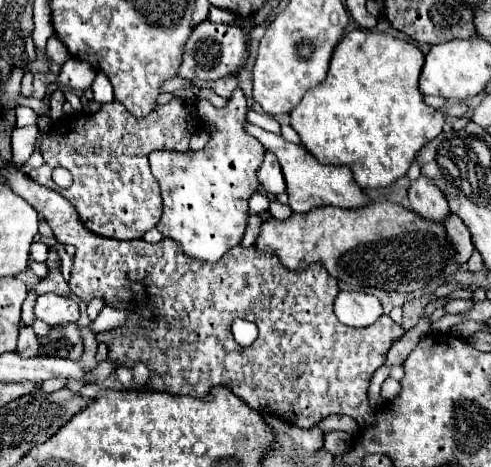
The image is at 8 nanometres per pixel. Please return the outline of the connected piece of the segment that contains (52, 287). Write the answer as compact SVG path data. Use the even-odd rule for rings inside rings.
M51 248L48 252L46 265L48 267L48 275L45 280L41 280L36 284L31 291L43 295L45 293L56 293L63 297L69 296L69 286L64 280L59 269L59 255L54 248Z

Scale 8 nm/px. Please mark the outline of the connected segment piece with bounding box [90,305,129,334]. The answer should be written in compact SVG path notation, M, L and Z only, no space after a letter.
M106 305L96 320L91 323L90 327L92 327L93 332L96 334L109 331L120 326L128 317L129 313L127 311L116 310Z

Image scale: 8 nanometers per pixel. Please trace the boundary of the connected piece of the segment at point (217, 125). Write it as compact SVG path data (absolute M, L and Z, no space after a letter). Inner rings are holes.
M236 89L226 107L216 109L208 101L196 103L198 115L212 125L210 139L202 151L174 153L152 151L150 167L162 189L162 217L156 229L180 243L194 259L220 259L242 241L248 221L248 199L258 189L256 171L264 159L264 147L244 131L246 97Z

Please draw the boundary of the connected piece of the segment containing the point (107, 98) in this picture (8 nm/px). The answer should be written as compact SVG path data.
M98 73L94 83L92 83L92 93L94 93L94 101L100 105L112 103L114 101L114 93L112 93L112 85L110 81L104 77L104 73Z

